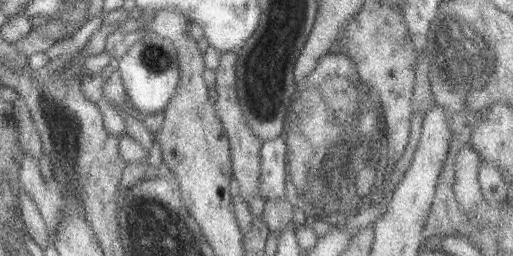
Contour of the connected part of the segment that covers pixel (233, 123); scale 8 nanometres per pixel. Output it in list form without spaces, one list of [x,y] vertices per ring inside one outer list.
[[[237,50],[234,52],[223,52],[219,57],[217,68],[215,68],[215,91],[217,92],[217,100],[212,104],[214,106],[214,113],[217,120],[221,123],[226,137],[228,138],[228,147],[230,150],[230,171],[233,180],[238,184],[238,194],[248,207],[248,203],[252,198],[260,194],[258,185],[258,174],[260,173],[260,146],[262,140],[251,132],[251,129],[245,124],[241,104],[237,101],[235,94],[235,58]]]

